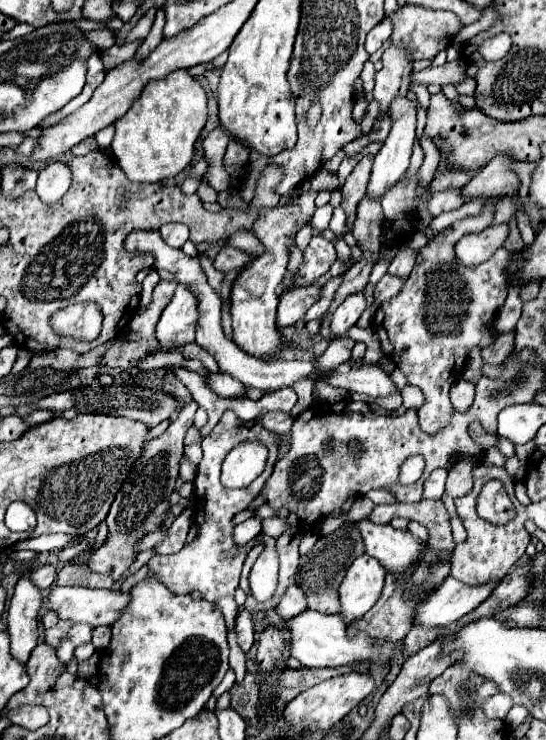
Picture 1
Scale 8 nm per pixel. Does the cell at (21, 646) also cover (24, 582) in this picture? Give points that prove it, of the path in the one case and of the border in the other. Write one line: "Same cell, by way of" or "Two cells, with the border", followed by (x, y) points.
Same cell, by way of (16, 641)

